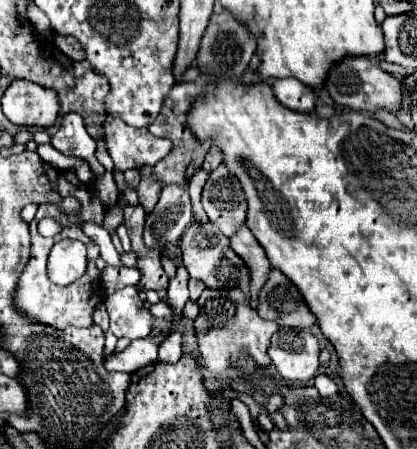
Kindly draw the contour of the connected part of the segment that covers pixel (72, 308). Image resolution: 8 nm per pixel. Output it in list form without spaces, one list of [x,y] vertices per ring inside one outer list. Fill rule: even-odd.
[[[42,203],[38,205],[38,213],[34,217],[34,221],[30,223],[30,235],[32,235],[32,257],[28,261],[28,267],[24,269],[24,275],[20,275],[18,287],[16,287],[16,307],[24,313],[24,317],[32,317],[32,321],[40,321],[42,325],[52,325],[54,329],[66,329],[68,325],[74,327],[92,327],[92,313],[94,309],[104,301],[104,293],[102,293],[102,285],[100,285],[100,271],[96,269],[96,257],[88,257],[88,267],[86,267],[86,275],[84,279],[78,279],[76,283],[68,285],[68,287],[58,287],[54,285],[48,275],[46,275],[46,259],[50,253],[50,247],[54,247],[54,243],[58,243],[64,237],[72,239],[80,239],[86,247],[88,247],[88,255],[96,255],[96,247],[92,247],[90,239],[76,227],[66,223],[64,231],[60,231],[56,237],[42,237],[36,229],[38,221],[44,217],[54,217],[54,219],[64,219],[68,221],[68,217],[64,215],[64,211],[58,205],[50,205],[50,203]]]

